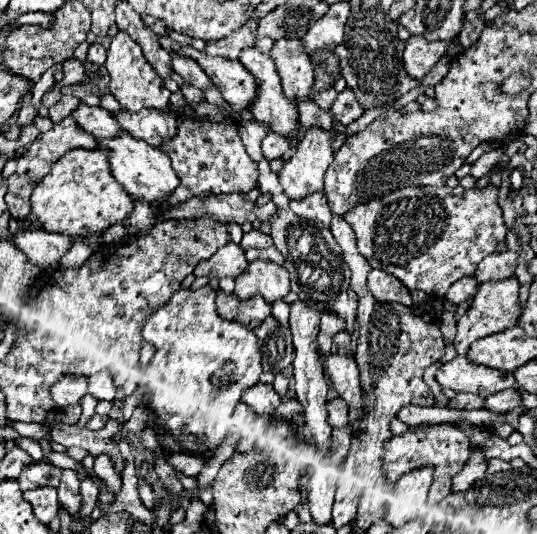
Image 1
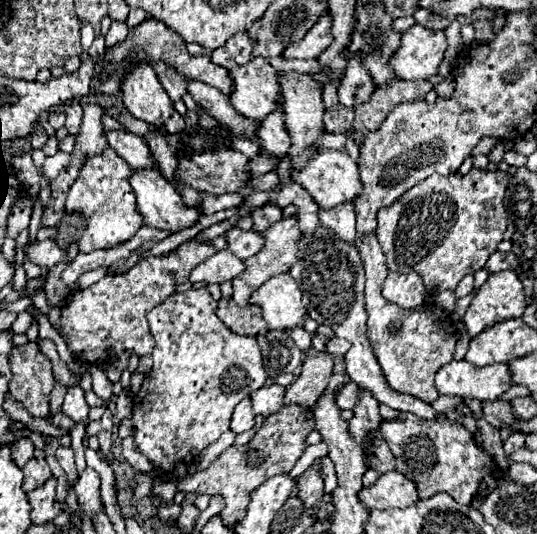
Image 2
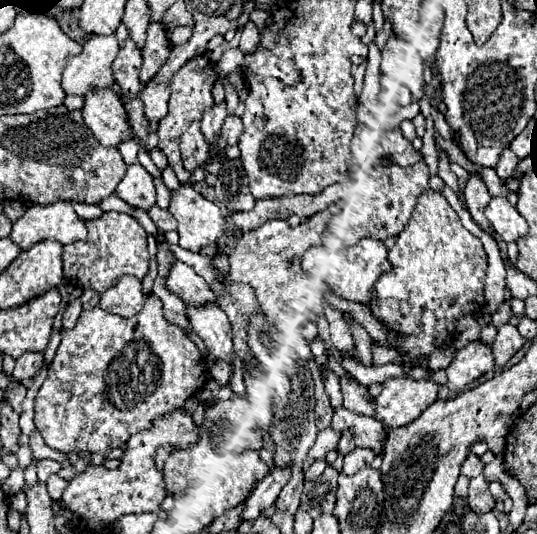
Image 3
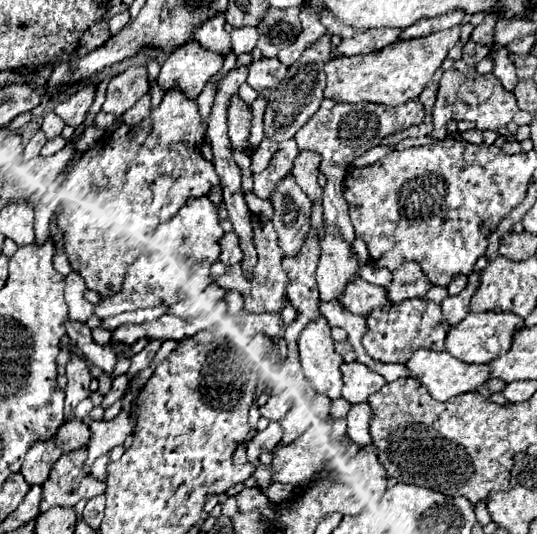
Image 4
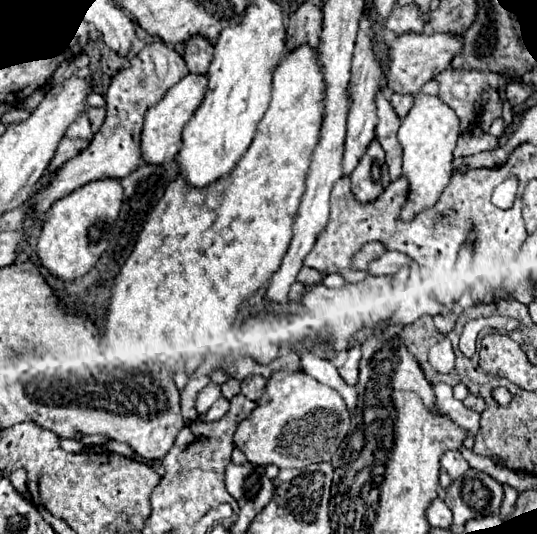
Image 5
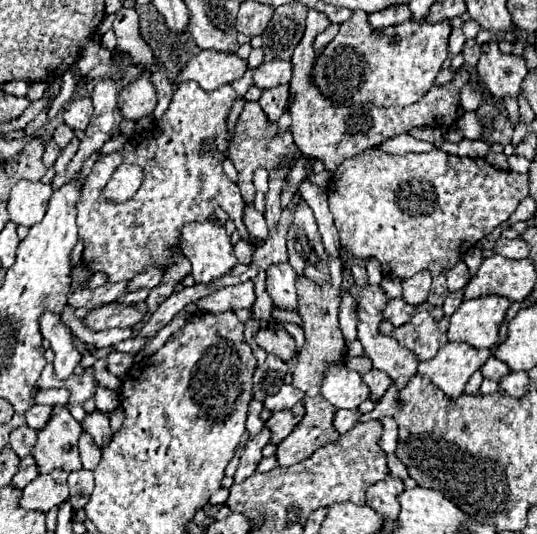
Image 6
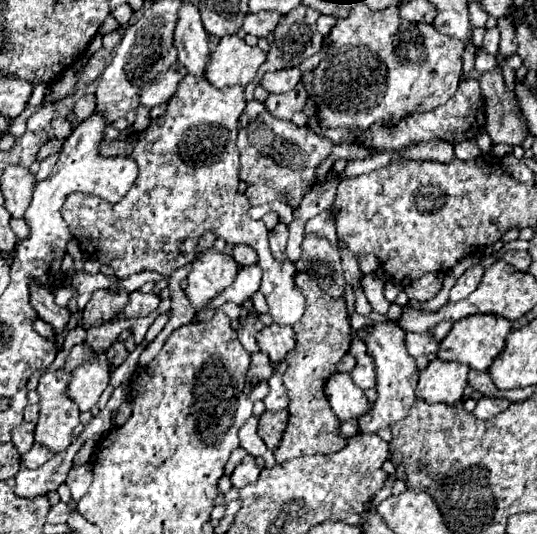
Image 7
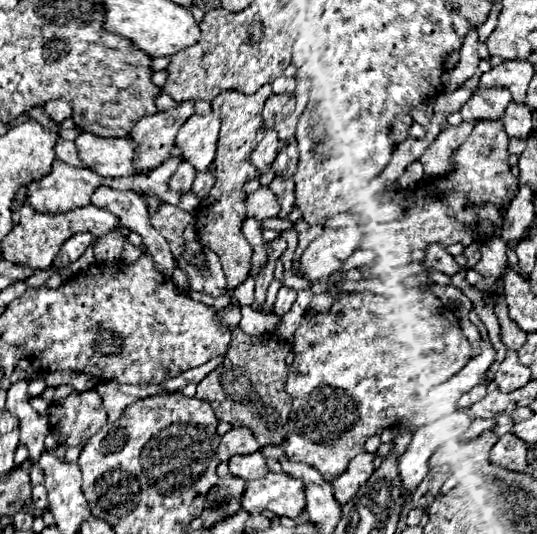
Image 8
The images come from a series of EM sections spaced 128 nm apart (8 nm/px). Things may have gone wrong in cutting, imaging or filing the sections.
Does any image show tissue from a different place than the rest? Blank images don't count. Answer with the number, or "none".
5

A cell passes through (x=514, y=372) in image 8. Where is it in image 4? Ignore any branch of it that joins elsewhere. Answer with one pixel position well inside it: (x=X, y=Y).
(x=17, y=220)

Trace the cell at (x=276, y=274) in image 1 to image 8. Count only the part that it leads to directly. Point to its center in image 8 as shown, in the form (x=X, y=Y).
(x=198, y=137)

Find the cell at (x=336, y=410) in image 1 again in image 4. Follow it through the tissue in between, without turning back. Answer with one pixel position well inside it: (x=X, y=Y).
(x=358, y=381)

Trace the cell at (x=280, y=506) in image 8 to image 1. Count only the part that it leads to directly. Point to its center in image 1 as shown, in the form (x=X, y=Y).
(x=135, y=85)

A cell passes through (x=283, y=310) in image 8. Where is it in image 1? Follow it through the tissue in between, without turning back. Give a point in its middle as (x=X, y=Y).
(x=230, y=260)

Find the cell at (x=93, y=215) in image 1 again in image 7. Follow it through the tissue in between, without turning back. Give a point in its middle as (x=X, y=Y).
(x=188, y=162)

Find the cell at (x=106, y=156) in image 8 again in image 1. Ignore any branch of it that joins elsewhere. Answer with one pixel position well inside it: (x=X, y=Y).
(x=461, y=375)

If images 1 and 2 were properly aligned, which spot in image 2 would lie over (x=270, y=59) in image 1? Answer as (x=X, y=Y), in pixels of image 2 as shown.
(x=268, y=61)

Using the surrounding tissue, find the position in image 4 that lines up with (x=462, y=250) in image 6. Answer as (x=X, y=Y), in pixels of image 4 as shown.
(x=465, y=245)

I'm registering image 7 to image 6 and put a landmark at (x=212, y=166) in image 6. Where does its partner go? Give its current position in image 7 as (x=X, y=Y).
(x=212, y=168)

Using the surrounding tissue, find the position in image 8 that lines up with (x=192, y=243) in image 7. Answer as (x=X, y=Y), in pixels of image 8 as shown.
(x=344, y=306)

